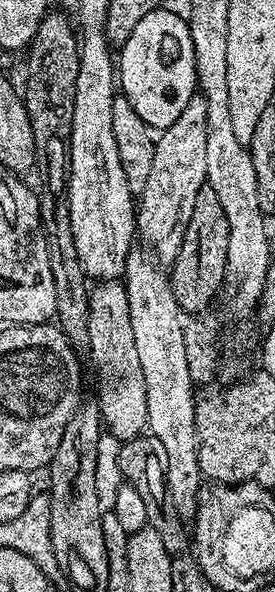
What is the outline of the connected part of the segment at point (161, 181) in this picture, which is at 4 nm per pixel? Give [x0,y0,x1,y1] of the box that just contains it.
[137,93,211,263]

